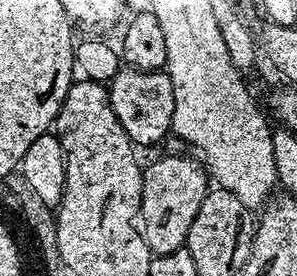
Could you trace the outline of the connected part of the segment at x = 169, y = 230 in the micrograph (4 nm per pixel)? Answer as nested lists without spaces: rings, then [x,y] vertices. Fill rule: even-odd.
[[[161,157],[143,169],[141,178],[141,207],[139,210],[139,228],[147,243],[150,254],[170,253],[182,248],[187,239],[187,231],[191,227],[191,219],[195,219],[195,211],[199,211],[199,203],[203,203],[207,192],[207,173],[200,160],[192,161],[189,157]]]

